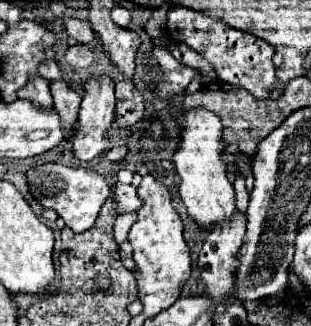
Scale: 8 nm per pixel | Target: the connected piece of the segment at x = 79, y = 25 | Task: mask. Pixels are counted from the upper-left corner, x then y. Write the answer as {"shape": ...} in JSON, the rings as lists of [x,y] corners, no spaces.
{"shape":[[[65,18],[65,30],[67,34],[77,40],[79,44],[93,44],[95,42],[95,32],[89,24],[89,20],[79,20],[79,18]]]}

